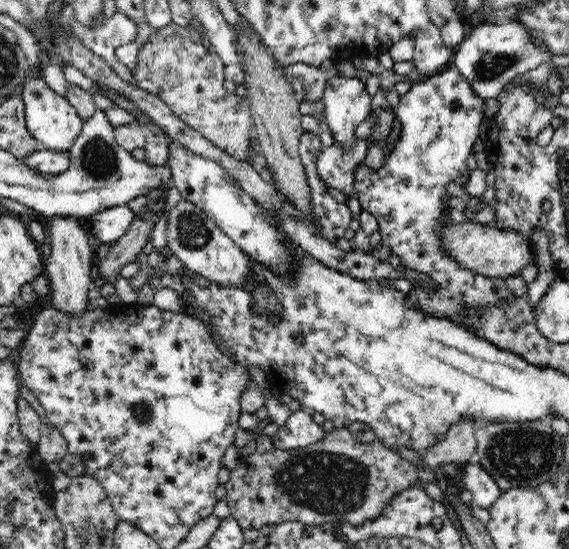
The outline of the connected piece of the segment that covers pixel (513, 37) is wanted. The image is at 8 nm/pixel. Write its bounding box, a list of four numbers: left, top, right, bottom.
[453,19,553,99]

